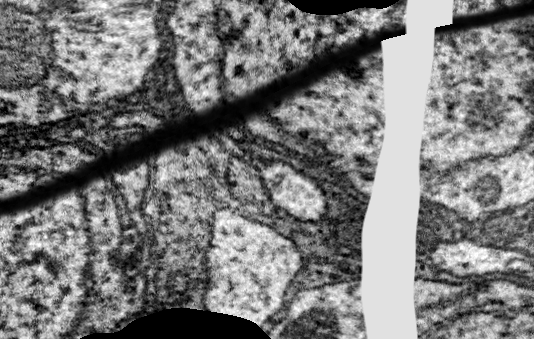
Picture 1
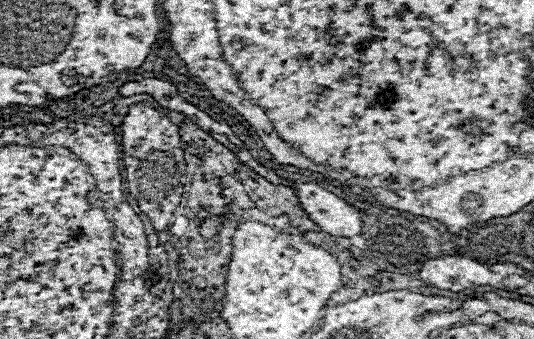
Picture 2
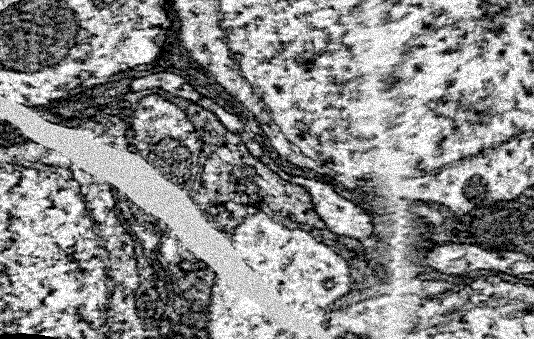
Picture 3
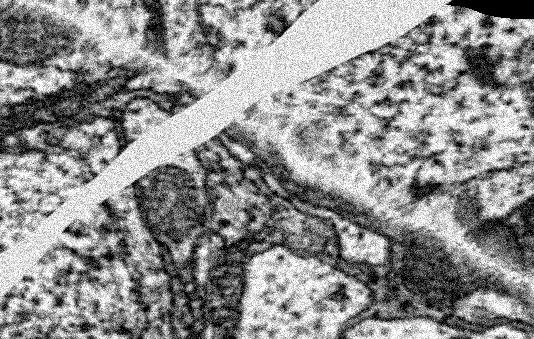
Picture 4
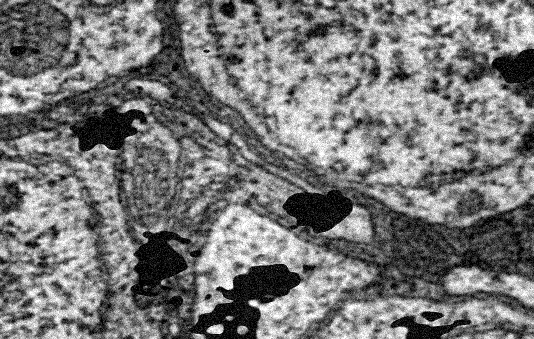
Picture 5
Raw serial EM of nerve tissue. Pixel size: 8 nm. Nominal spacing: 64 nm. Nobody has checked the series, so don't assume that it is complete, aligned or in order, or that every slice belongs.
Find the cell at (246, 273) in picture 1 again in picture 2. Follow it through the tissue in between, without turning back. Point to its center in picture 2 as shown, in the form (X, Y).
(275, 289)

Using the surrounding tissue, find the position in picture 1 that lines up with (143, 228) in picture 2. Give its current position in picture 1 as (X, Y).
(113, 207)

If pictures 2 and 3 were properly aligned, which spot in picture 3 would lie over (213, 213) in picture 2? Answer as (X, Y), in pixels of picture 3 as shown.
(222, 208)

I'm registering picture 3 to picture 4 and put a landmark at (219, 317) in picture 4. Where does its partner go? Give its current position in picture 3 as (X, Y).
(181, 299)

